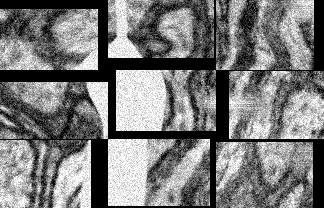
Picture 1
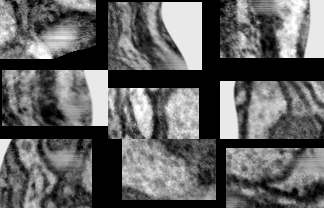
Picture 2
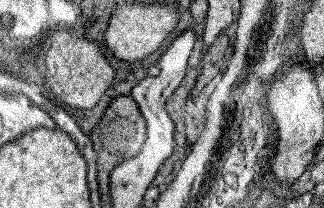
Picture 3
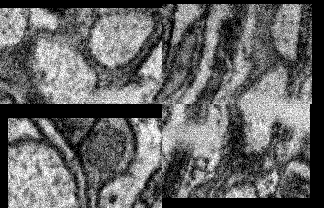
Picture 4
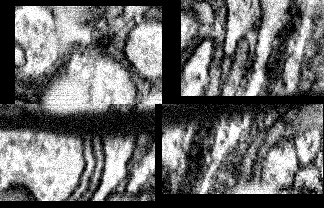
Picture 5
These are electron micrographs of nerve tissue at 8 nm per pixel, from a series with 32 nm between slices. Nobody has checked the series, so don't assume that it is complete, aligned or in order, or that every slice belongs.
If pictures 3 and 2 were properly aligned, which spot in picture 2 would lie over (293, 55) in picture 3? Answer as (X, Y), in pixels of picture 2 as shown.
(114, 60)

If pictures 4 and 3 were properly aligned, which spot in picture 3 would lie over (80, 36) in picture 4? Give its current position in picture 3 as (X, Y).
(97, 30)

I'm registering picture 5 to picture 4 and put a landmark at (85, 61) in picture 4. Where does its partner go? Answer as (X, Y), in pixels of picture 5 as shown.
(123, 70)

